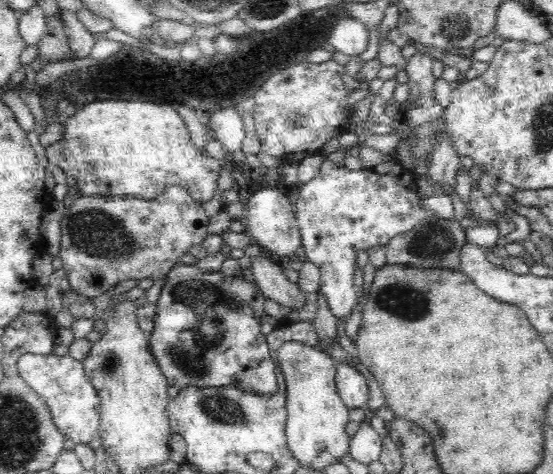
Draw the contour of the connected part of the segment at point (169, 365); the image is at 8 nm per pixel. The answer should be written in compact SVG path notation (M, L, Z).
M176 262L172 269L164 277L166 282L161 288L160 299L156 303L156 317L154 317L154 331L149 335L151 341L152 356L156 359L156 364L160 365L160 370L167 377L168 386L177 388L189 387L192 385L198 388L204 387L227 387L235 386L244 389L244 392L256 392L262 394L274 393L278 389L277 376L275 373L276 365L271 358L270 347L268 346L265 335L260 331L261 320L265 317L264 300L265 298L252 282L244 277L224 275L220 270L217 272L206 272L194 266Z

